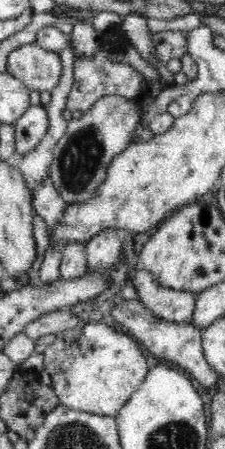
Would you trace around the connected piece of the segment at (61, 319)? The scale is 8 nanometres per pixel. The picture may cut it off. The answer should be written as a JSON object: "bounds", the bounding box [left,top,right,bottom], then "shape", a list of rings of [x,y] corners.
{"bounds":[23,308,78,342],"shape":[[[69,308],[46,313],[36,320],[29,322],[23,332],[36,342],[46,334],[58,334],[58,332],[76,328],[78,317]]]}

